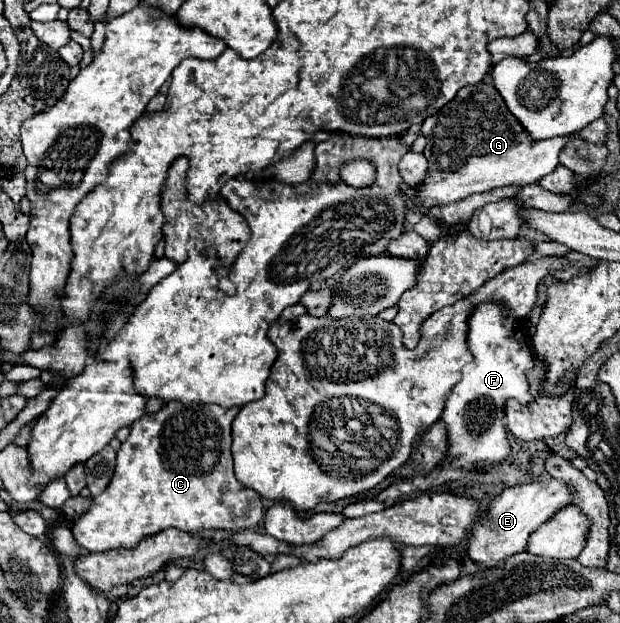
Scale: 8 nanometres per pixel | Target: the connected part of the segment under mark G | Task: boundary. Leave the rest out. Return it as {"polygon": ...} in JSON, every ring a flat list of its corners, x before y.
{"polygon":[[486,82,462,88,454,102,448,102,438,114,424,120,422,134,426,138,424,156,428,160,428,176,414,190,418,204,426,208,458,202,470,194,508,184,536,184,560,164,558,154,570,140,566,136,530,142,526,130,514,120,498,90]]}

